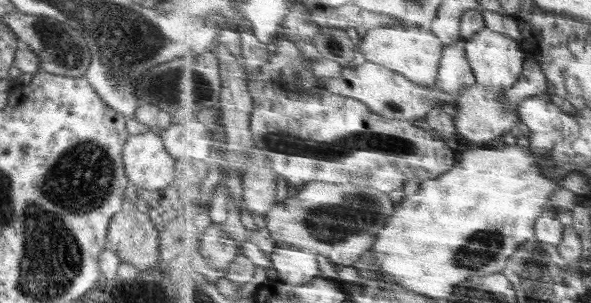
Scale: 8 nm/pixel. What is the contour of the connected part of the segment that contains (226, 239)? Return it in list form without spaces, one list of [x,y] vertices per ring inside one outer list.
[[[212,223],[204,235],[204,255],[208,259],[206,263],[218,267],[223,274],[240,256],[240,247],[227,229],[218,227],[218,224]]]

